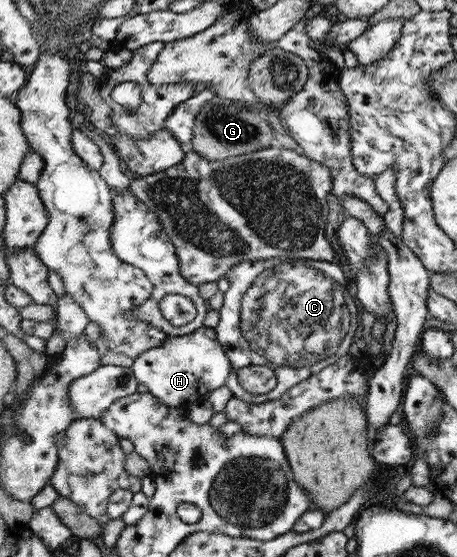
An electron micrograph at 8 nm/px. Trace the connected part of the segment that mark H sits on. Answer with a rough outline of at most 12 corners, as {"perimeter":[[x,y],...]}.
{"perimeter":[[215,330],[167,336],[130,368],[176,408],[233,371]]}

